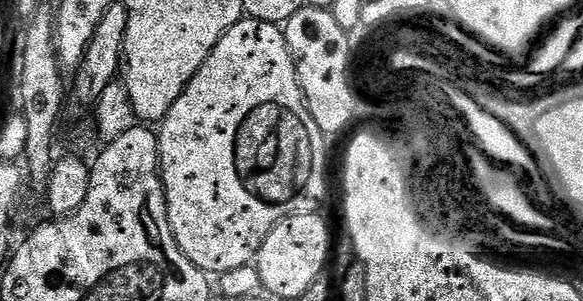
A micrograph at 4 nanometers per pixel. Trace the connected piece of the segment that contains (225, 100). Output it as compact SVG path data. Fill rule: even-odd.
M243 17L212 49L208 61L200 65L196 77L188 81L184 93L176 97L176 105L166 114L160 124L158 136L158 162L162 172L162 187L166 190L166 208L168 209L168 221L172 233L176 237L176 245L201 271L220 276L228 269L240 269L255 262L260 245L272 229L280 221L284 221L290 215L314 213L319 210L318 202L326 195L326 143L328 136L322 132L320 125L312 121L312 113L306 104L304 93L300 89L300 81L296 73L296 65L292 61L292 53L288 49L285 30L277 23L265 23L259 19Z

